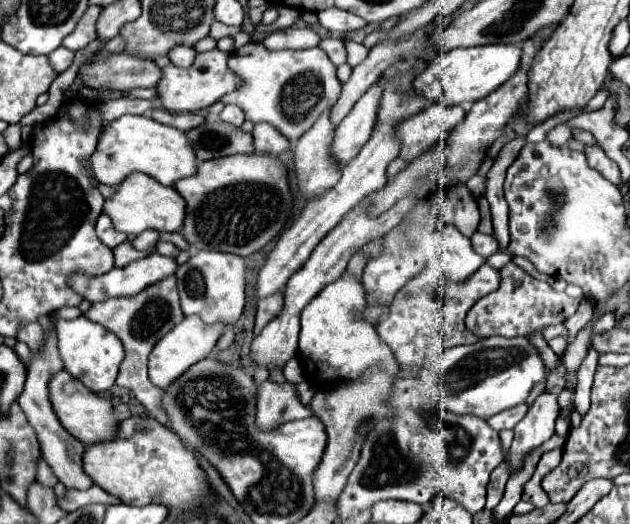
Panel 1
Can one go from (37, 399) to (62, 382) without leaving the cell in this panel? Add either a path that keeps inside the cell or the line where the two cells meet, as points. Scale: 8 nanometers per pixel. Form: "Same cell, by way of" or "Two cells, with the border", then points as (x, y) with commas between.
Two cells, with the border (64, 368), (51, 377), (51, 380), (48, 382), (48, 394), (53, 411), (61, 425), (72, 436), (75, 436), (77, 441), (80, 441), (85, 446)

